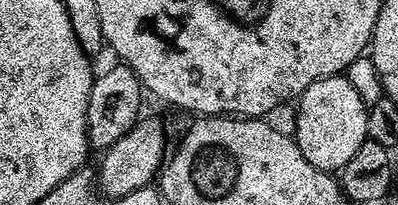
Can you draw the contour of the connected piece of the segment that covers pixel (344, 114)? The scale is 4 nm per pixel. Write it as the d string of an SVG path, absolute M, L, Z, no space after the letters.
M333 76L312 82L300 94L298 105L294 137L302 156L316 170L339 172L368 138L368 107L362 96L354 92L354 84L350 84L347 76Z

